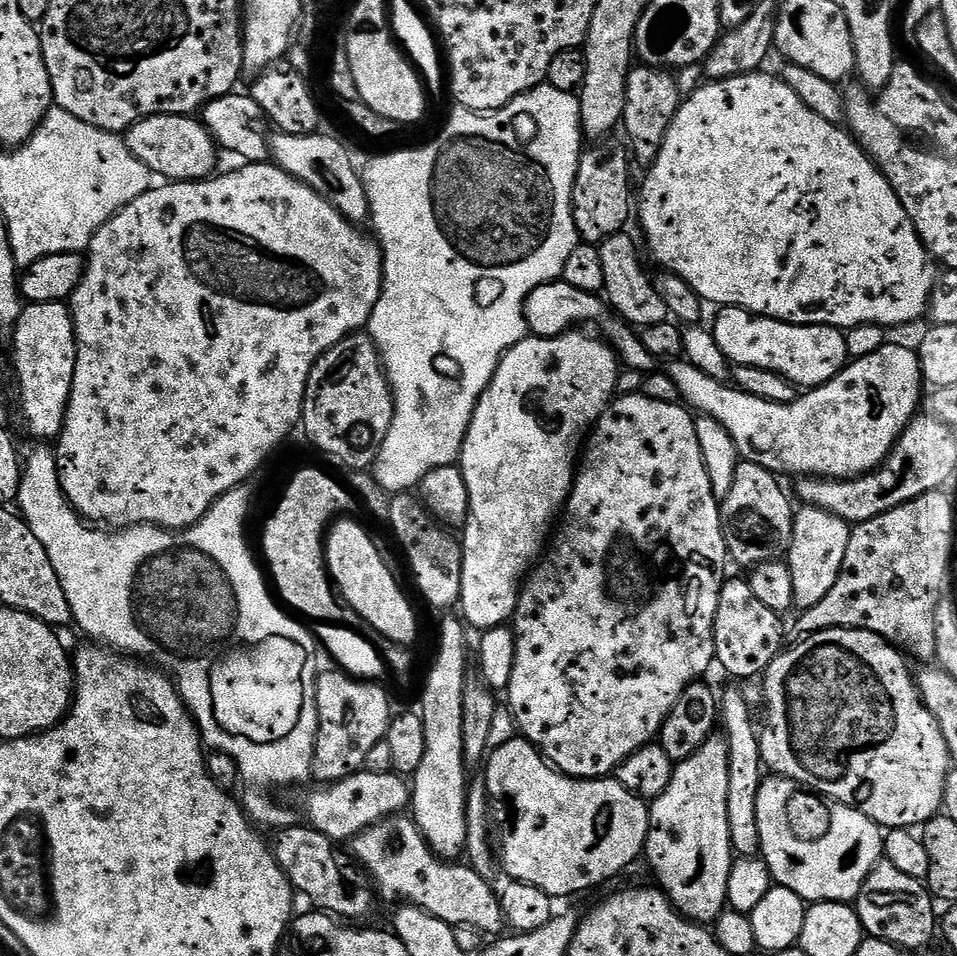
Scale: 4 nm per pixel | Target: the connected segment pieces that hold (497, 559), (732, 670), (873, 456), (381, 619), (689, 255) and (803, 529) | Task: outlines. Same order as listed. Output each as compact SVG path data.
M569 330L560 336L532 336L518 342L509 352L504 353L504 357L501 358L500 365L496 367L496 372L493 374L487 390L481 394L480 400L476 404L458 461L460 472L466 478L466 490L470 494L468 523L462 529L464 557L462 558L462 590L460 591L458 608L459 611L464 611L462 613L463 619L473 629L475 629L474 627L476 627L476 630L498 628L507 625L515 617L516 603L520 597L522 581L529 575L533 565L541 559L542 553L549 543L554 521L561 515L564 505L568 502L568 494L572 491L572 481L576 479L578 471L578 457L585 447L586 437L617 395L616 383L620 380L622 365L611 343L605 342L603 339L600 341L596 336L587 336L584 332L587 331Z
M725 579L718 598L718 614L714 614L714 634L712 637L714 638L714 650L716 651L715 663L717 665L721 664L730 675L737 676L740 680L748 680L751 676L759 677L785 647L784 632L786 636L786 624L784 628L784 624L780 620L783 620L781 613L770 610L770 606L765 606L754 595L754 590L750 590L747 579Z
M885 342L881 348L874 350L874 354L866 354L866 358L852 360L833 380L797 395L796 400L789 404L775 404L754 398L731 383L710 378L710 374L702 374L698 366L683 358L671 361L666 371L674 386L678 386L681 401L693 413L717 420L728 431L730 438L734 438L734 446L745 461L762 466L781 477L854 480L857 476L876 471L892 453L904 427L917 415L916 407L922 404L920 357L913 349L911 352L892 342Z
M340 518L326 533L328 571L342 597L378 634L401 646L412 646L416 640L416 612L404 597L398 581L392 577L386 561L380 557L372 536L356 520Z
M759 70L736 77L727 77L725 80L713 80L711 82L701 83L696 91L687 93L686 99L681 103L678 111L676 111L674 122L666 134L666 142L662 142L662 150L658 154L658 158L653 162L652 167L647 169L645 176L648 177L645 178L644 189L640 192L640 204L638 200L640 224L644 227L644 236L648 239L648 248L652 251L653 258L661 264L661 269L664 272L672 272L678 278L682 278L700 295L701 300L707 302L709 305L716 304L715 306L745 308L747 312L753 312L755 316L768 316L771 320L784 320L787 324L828 324L831 328L841 330L857 328L860 324L879 324L881 328L891 330L891 328L898 327L899 324L914 323L923 312L925 315L929 311L932 302L932 290L938 283L938 276L936 277L937 265L934 263L932 257L929 256L927 248L921 242L920 235L916 233L916 228L906 214L906 210L902 206L898 194L894 194L890 182L884 177L884 173L876 167L872 157L860 147L859 143L839 123L832 123L827 121L826 118L819 117L814 110L802 102L801 98L798 98L798 94L779 75L774 74L774 76L771 76L766 71Z
M804 506L793 515L792 541L786 563L790 570L790 582L794 582L792 602L797 609L818 606L818 602L830 594L830 586L838 582L842 558L846 558L846 546L850 546L851 533L852 528L847 522L821 508Z

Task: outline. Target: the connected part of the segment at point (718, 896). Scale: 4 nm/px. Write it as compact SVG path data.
M713 734L690 758L679 761L672 769L670 786L661 796L651 801L648 809L648 840L643 855L656 875L655 883L668 901L683 916L698 924L711 925L726 911L726 882L730 882L730 870L734 853L730 842L730 822L726 818L726 790L730 786L728 747L723 735Z

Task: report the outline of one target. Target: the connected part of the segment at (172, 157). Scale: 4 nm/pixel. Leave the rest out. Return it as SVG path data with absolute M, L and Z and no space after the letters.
M191 115L148 116L144 120L139 120L134 127L128 129L126 143L128 149L134 154L134 158L138 158L138 162L142 162L147 166L149 172L155 174L157 177L164 176L160 178L168 182L207 180L217 171L216 152L218 153L218 145L203 123Z

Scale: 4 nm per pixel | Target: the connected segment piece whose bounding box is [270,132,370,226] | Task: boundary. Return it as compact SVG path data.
M280 132L270 140L270 156L276 167L290 174L295 180L301 180L310 190L314 190L330 206L334 206L346 219L357 226L369 219L368 195L364 189L364 181L358 168L352 165L352 156L348 148L340 140L332 136L299 136Z

